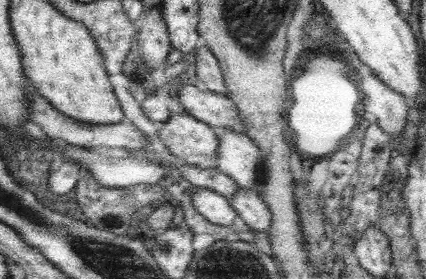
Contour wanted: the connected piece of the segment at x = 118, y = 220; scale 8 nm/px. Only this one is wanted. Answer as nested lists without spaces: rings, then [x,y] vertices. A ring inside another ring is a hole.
[[[82,172],[75,187],[76,204],[80,212],[85,216],[87,226],[94,226],[99,230],[115,233],[119,236],[126,236],[129,229],[130,217],[147,204],[162,202],[163,186],[161,181],[153,185],[139,184],[127,188],[103,188],[89,176],[89,173]]]

